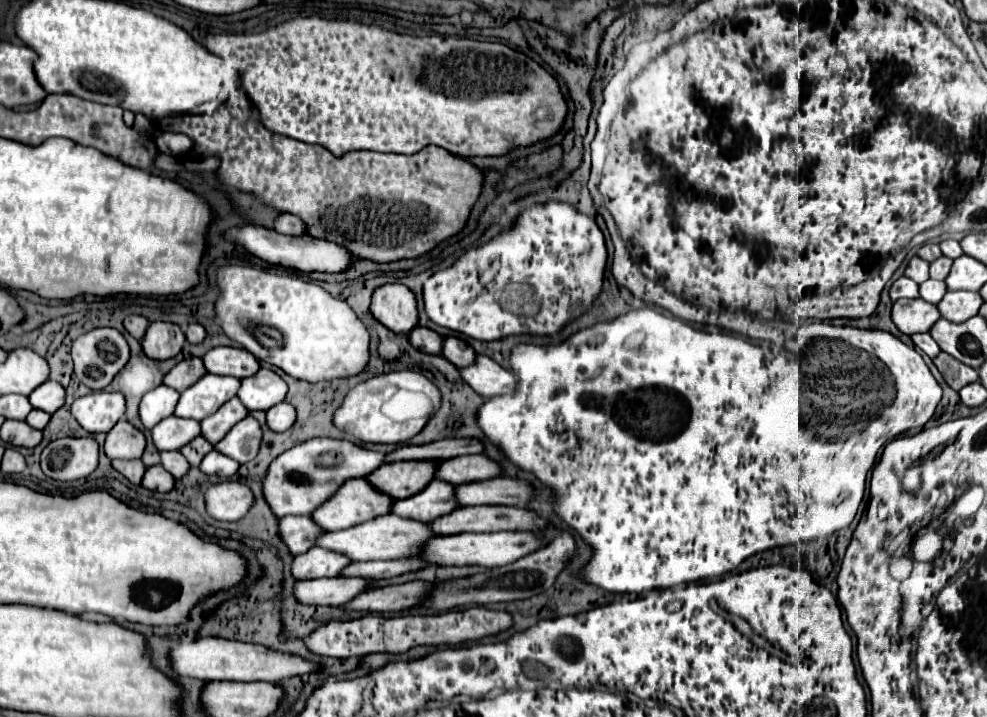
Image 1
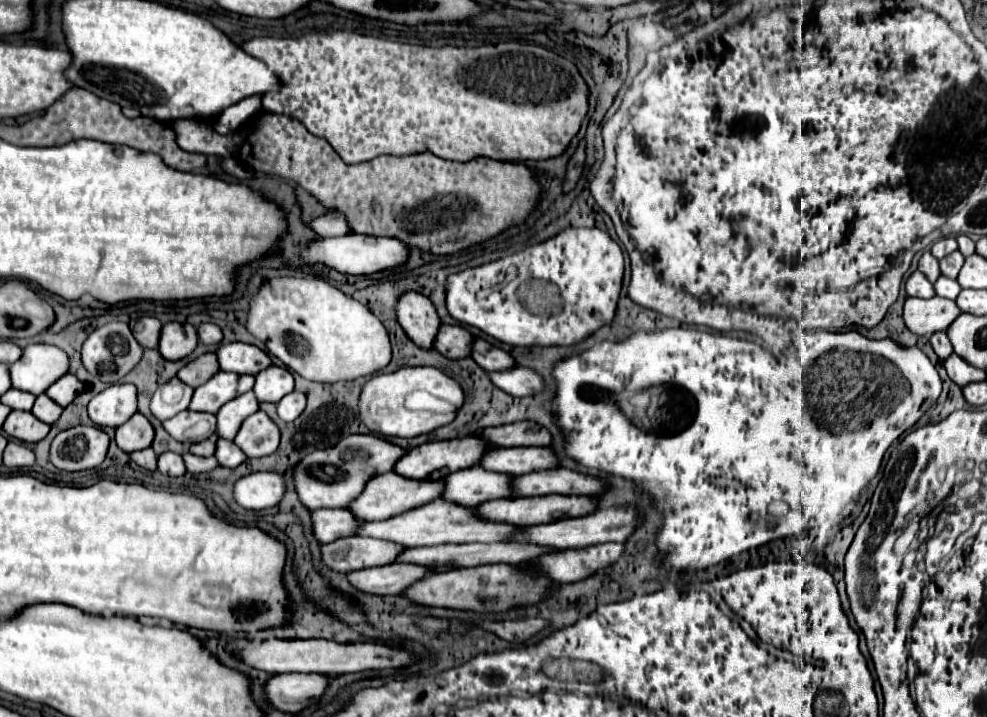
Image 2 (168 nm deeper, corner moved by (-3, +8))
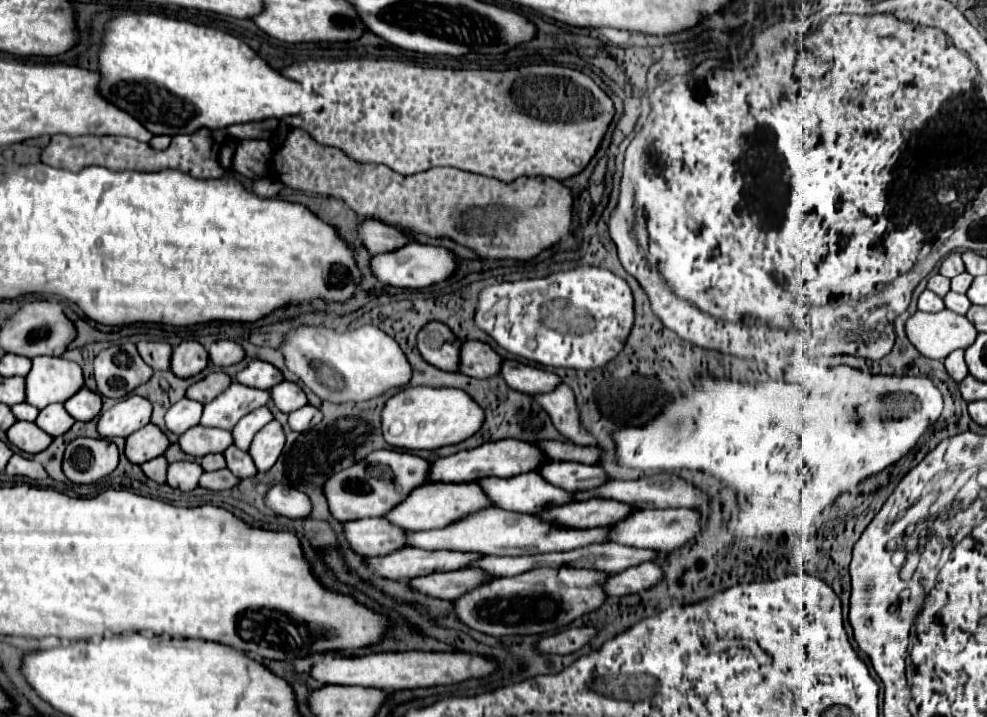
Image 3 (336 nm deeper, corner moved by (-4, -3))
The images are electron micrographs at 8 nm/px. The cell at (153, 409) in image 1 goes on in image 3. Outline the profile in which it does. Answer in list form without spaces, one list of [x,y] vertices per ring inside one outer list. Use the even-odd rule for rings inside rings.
[[[182,398],[180,402],[176,402],[176,406],[172,406],[166,414],[166,428],[174,434],[184,434],[186,430],[194,428],[200,424],[200,416],[202,416],[202,404],[200,402],[192,402],[188,398]]]

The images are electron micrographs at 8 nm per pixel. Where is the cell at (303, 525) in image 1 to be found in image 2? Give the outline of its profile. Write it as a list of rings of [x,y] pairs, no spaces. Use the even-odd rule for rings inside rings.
[[[315,509],[311,513],[311,523],[313,535],[321,543],[347,537],[351,531],[355,531],[355,527],[359,527],[359,521],[351,515],[351,511],[345,509]]]

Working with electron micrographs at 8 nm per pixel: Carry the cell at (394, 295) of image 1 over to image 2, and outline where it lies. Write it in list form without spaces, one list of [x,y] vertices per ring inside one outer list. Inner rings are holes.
[[[405,291],[399,295],[395,303],[397,321],[403,327],[403,331],[413,339],[419,347],[431,347],[435,339],[435,329],[439,329],[441,321],[435,313],[433,303],[417,293],[417,291]]]

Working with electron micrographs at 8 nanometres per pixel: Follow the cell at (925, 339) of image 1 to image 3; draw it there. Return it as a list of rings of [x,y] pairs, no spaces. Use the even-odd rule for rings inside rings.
[[[964,350],[952,352],[952,354],[944,360],[944,366],[946,366],[948,374],[950,374],[956,382],[962,382],[962,380],[968,376],[968,366],[966,366],[966,362],[964,362]]]

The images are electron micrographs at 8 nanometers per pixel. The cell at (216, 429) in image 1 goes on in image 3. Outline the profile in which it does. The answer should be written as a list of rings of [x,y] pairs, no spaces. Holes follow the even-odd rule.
[[[262,406],[260,410],[254,410],[252,414],[244,416],[244,418],[236,424],[236,428],[232,430],[234,444],[236,444],[240,450],[248,450],[252,438],[256,436],[256,432],[262,430],[262,428],[264,428],[268,422],[272,422],[272,420],[274,420],[274,416],[272,416],[272,412],[270,412],[266,406]]]

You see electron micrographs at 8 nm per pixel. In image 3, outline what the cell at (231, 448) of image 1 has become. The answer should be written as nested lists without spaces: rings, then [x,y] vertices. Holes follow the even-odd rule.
[[[272,420],[268,426],[264,426],[256,434],[256,438],[250,446],[250,456],[256,462],[260,472],[268,472],[276,464],[276,460],[284,448],[284,442],[286,442],[286,436],[284,436],[282,424],[278,420]]]

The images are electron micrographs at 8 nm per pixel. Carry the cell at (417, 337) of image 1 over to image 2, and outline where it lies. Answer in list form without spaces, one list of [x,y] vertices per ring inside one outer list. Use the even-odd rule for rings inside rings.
[[[441,325],[435,335],[433,347],[449,359],[461,359],[469,355],[471,339],[473,337],[459,325]]]

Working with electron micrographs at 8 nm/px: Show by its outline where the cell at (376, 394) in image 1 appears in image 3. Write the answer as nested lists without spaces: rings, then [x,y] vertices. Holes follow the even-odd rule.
[[[406,388],[392,396],[382,410],[384,440],[406,450],[436,450],[460,444],[474,436],[484,424],[484,410],[456,388]]]

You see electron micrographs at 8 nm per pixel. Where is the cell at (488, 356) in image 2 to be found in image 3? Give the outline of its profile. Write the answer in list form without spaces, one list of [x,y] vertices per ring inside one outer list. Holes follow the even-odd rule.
[[[504,360],[502,368],[500,368],[500,376],[514,390],[520,390],[520,392],[526,392],[532,396],[534,394],[546,394],[550,390],[556,390],[556,386],[562,384],[560,376],[556,376],[554,372],[534,368],[534,366],[516,362],[516,360]]]

